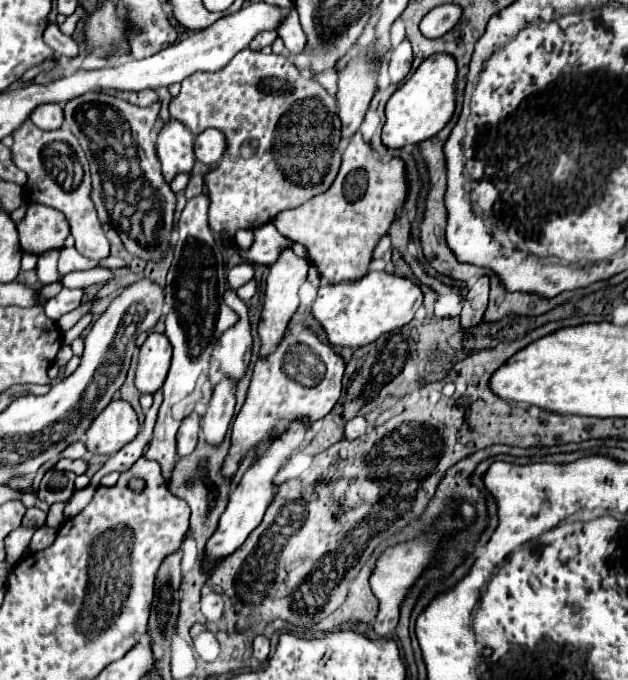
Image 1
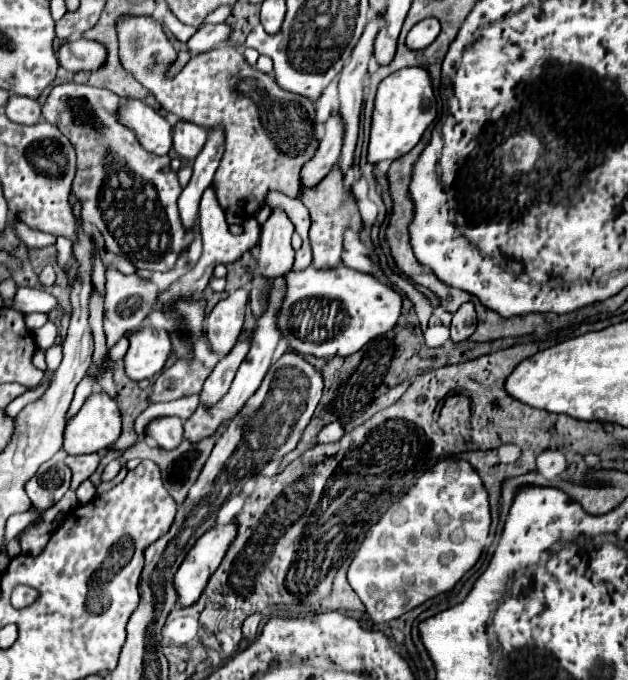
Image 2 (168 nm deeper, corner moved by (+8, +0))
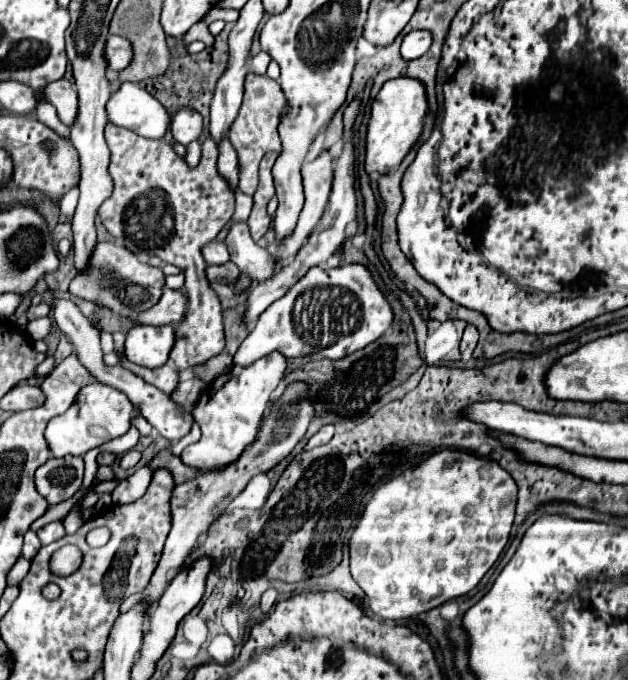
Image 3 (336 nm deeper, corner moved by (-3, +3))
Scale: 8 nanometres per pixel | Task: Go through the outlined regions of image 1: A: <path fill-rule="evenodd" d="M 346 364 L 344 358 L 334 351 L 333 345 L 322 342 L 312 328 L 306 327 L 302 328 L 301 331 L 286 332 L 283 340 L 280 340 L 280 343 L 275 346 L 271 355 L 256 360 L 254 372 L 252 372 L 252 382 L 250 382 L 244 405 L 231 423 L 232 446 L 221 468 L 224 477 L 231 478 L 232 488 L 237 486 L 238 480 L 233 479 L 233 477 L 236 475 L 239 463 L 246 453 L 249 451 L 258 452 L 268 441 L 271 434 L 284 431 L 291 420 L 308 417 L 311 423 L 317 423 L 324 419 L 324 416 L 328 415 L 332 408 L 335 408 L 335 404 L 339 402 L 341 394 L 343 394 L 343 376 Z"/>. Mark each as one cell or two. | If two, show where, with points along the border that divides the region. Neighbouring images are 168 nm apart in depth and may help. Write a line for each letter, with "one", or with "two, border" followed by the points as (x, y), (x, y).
A: one

